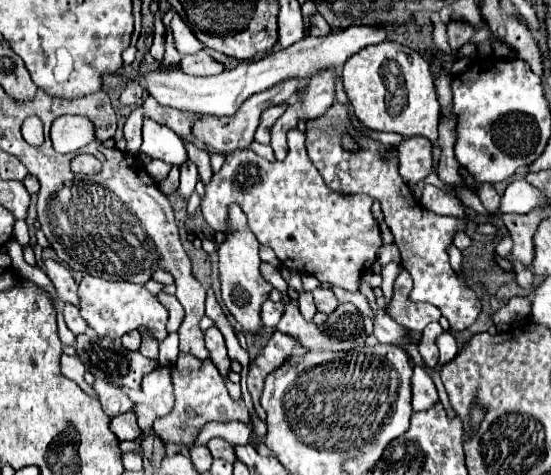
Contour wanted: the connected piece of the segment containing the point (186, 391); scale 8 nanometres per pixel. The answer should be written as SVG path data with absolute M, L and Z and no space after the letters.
M178 354L178 360L172 366L172 384L174 384L174 408L154 422L154 432L164 442L174 442L178 446L192 446L196 430L206 422L250 422L248 410L242 400L232 400L228 396L226 384L218 374L216 366L210 360L198 360L192 354Z

